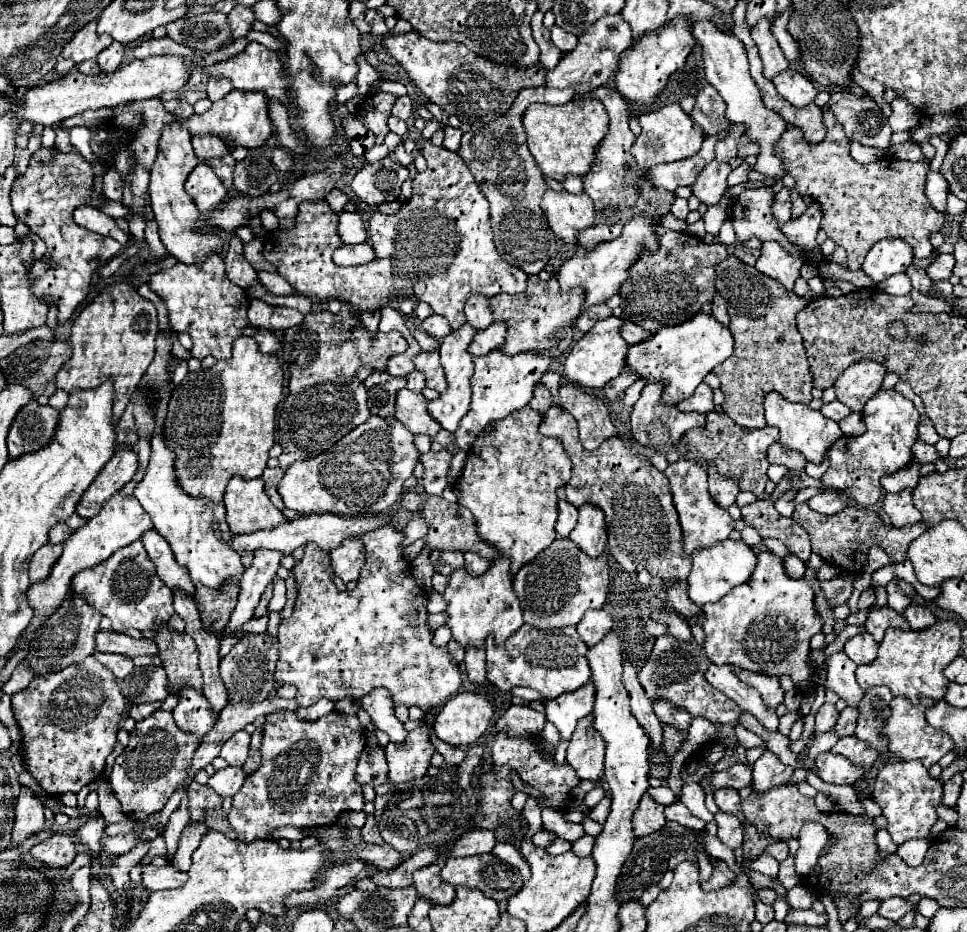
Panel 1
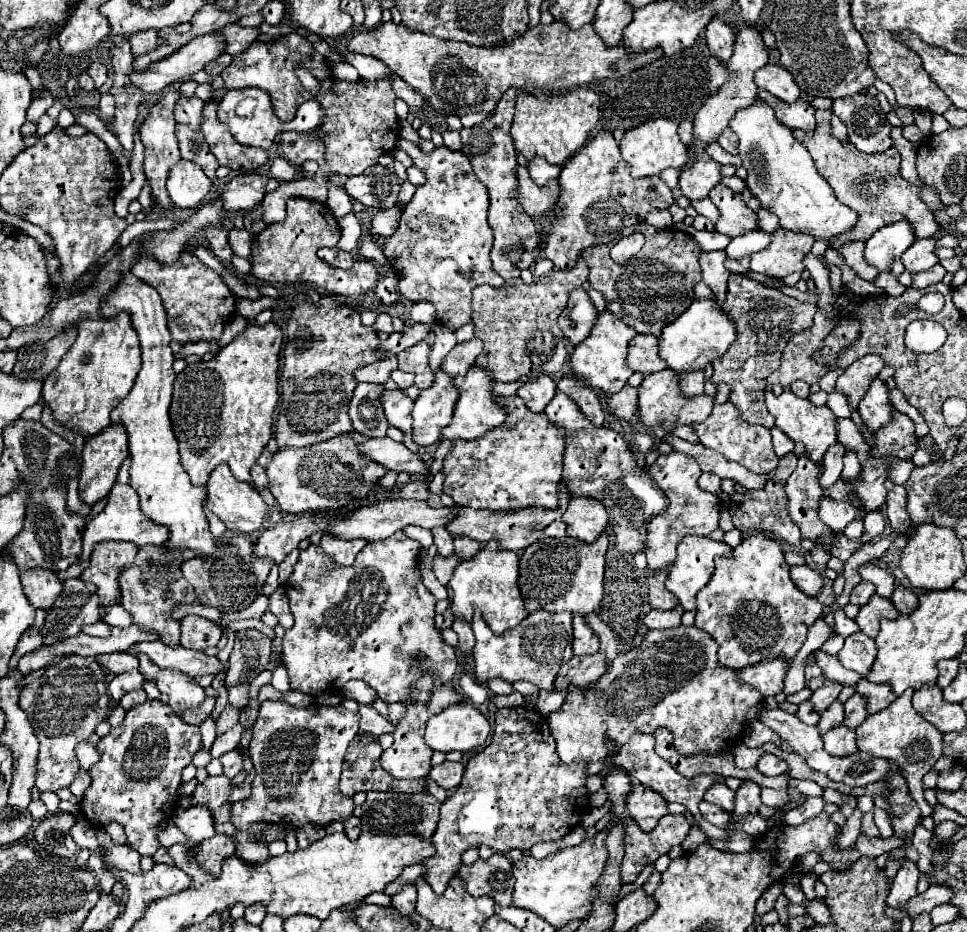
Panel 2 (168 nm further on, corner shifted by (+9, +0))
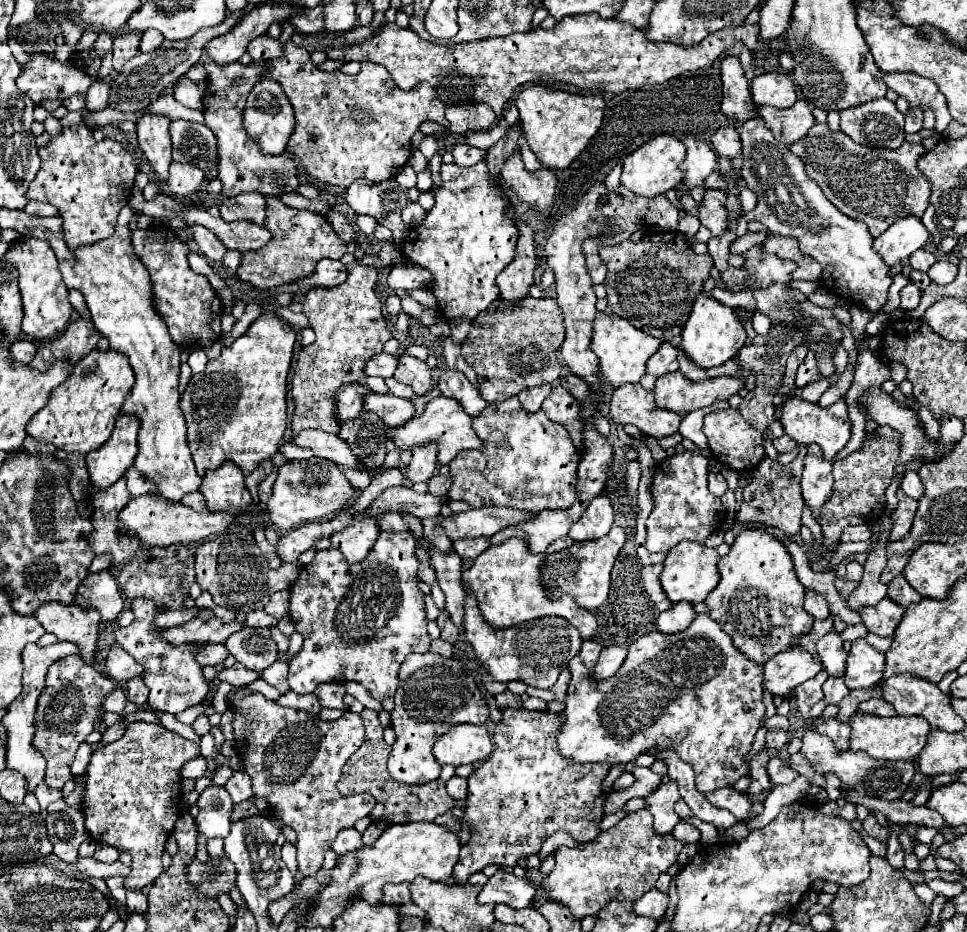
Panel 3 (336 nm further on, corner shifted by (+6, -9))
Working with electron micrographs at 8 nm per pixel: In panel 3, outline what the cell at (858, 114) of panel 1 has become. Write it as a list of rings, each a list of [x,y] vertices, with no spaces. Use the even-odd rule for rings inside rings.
[[[877,98],[847,110],[839,112],[841,116],[841,132],[849,134],[849,138],[857,140],[857,144],[865,144],[869,148],[899,148],[903,144],[903,116],[897,112],[895,102],[887,98]]]

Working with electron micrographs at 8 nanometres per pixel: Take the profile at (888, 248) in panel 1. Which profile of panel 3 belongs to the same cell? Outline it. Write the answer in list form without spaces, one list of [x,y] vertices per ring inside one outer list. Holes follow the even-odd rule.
[[[909,216],[891,224],[879,238],[875,238],[873,248],[879,252],[887,266],[907,260],[915,250],[923,248],[929,240],[927,228],[919,218]]]

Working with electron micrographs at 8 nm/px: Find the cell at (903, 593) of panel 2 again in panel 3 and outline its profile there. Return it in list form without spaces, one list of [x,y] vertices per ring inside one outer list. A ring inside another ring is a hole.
[[[897,576],[887,584],[887,596],[901,606],[909,606],[909,604],[915,604],[921,600],[921,596],[917,596],[917,592],[913,592],[913,588],[909,588],[909,584],[903,576]]]

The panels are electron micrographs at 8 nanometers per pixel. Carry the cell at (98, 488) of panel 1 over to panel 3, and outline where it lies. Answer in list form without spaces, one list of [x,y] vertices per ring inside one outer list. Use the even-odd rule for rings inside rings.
[[[121,414],[111,438],[101,448],[85,454],[93,488],[109,488],[127,472],[127,468],[133,466],[137,456],[137,424],[137,418]]]

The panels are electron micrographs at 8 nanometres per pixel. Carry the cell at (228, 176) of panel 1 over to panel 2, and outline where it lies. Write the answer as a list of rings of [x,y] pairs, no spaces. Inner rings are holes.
[[[178,123],[176,137],[178,137],[178,147],[180,147],[182,159],[198,163],[208,177],[214,177],[214,173],[220,165],[218,165],[218,159],[210,153],[210,147],[208,147],[204,135],[200,133],[200,129],[192,129],[184,123]]]

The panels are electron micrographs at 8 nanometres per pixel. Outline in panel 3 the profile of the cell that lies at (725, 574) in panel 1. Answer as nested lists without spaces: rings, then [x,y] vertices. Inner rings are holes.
[[[681,542],[675,548],[669,550],[665,562],[663,562],[663,572],[661,572],[661,586],[667,592],[671,602],[689,602],[689,604],[699,604],[707,598],[707,594],[717,586],[719,582],[719,552],[715,548],[707,548],[697,542]]]

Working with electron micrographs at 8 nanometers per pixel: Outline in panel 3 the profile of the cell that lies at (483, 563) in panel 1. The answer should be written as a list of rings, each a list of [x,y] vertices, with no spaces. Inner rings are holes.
[[[479,536],[479,538],[471,538],[471,540],[467,540],[467,538],[465,540],[455,540],[453,548],[461,558],[477,558],[483,550],[489,548],[489,538]]]

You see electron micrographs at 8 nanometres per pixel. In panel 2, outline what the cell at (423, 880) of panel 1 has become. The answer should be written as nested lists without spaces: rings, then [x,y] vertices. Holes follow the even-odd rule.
[[[526,707],[498,709],[494,715],[494,733],[490,745],[468,761],[460,787],[440,807],[440,823],[436,833],[432,835],[436,855],[434,859],[430,859],[430,863],[422,863],[428,869],[424,877],[432,885],[434,893],[442,893],[446,889],[448,881],[458,873],[462,865],[460,861],[462,853],[470,847],[486,845],[496,853],[506,853],[510,849],[524,851],[538,841],[562,839],[574,827],[578,827],[592,809],[588,801],[590,793],[586,789],[586,771],[588,771],[588,761],[570,763],[570,765],[564,765],[560,761],[554,737],[548,727],[548,719],[540,715],[536,709],[526,709]]]

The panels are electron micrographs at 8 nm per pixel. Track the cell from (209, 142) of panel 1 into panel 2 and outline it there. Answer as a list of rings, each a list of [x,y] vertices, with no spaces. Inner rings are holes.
[[[178,93],[178,101],[176,101],[176,107],[174,107],[176,121],[178,123],[186,123],[190,127],[200,127],[202,107],[204,107],[204,101],[198,99],[196,95],[186,97],[186,95]]]

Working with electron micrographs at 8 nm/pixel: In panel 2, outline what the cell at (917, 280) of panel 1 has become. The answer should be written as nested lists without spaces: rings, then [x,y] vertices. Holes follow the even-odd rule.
[[[916,239],[916,243],[912,243],[906,253],[902,255],[902,263],[910,273],[918,273],[922,269],[928,269],[932,265],[938,263],[938,257],[934,255],[936,241],[930,239]]]

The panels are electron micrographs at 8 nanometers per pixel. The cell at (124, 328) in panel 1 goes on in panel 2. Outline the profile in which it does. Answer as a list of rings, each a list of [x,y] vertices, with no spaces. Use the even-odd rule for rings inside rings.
[[[124,313],[110,321],[86,319],[78,325],[78,339],[72,349],[44,381],[42,401],[62,427],[86,437],[96,435],[110,425],[110,411],[130,393],[140,363],[138,335]],[[84,355],[90,359],[84,361]]]

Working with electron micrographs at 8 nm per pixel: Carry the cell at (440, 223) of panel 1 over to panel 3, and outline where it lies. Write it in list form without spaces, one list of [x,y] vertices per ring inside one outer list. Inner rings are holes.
[[[477,162],[475,166],[461,168],[457,164],[441,164],[441,186],[431,188],[435,204],[427,212],[425,220],[409,230],[409,236],[403,242],[403,258],[431,272],[429,290],[437,298],[437,306],[445,320],[475,320],[479,312],[483,312],[495,298],[499,298],[499,288],[495,284],[495,276],[513,260],[517,228],[511,220],[507,220],[505,210],[511,206],[505,194],[497,194],[497,188],[489,184],[487,166]]]

